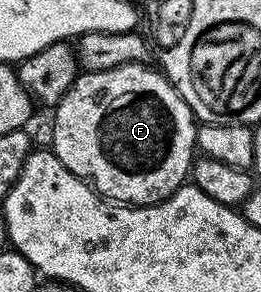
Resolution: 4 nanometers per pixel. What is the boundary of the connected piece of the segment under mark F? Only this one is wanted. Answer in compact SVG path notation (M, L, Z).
M128 62L115 68L107 68L99 72L81 72L77 79L71 84L71 88L63 96L63 100L52 111L53 114L53 143L51 149L55 157L67 167L77 178L81 178L96 190L102 198L114 203L126 206L153 206L157 202L162 202L164 198L170 198L179 187L186 185L190 177L195 161L195 151L197 150L197 127L199 125L194 118L191 108L185 99L173 98L173 93L177 90L169 83L168 78L160 69L152 70L149 64L139 62Z

